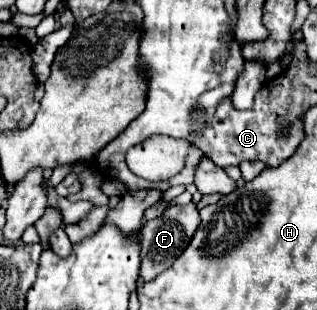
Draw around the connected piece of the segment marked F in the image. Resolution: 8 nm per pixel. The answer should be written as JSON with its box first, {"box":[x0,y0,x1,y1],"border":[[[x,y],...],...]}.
{"box":[141,201,201,281],"border":[[[193,201],[189,205],[171,205],[163,211],[161,217],[147,221],[141,229],[141,281],[151,281],[161,271],[169,269],[173,261],[189,247],[189,239],[193,239],[199,223],[201,217]]]}

